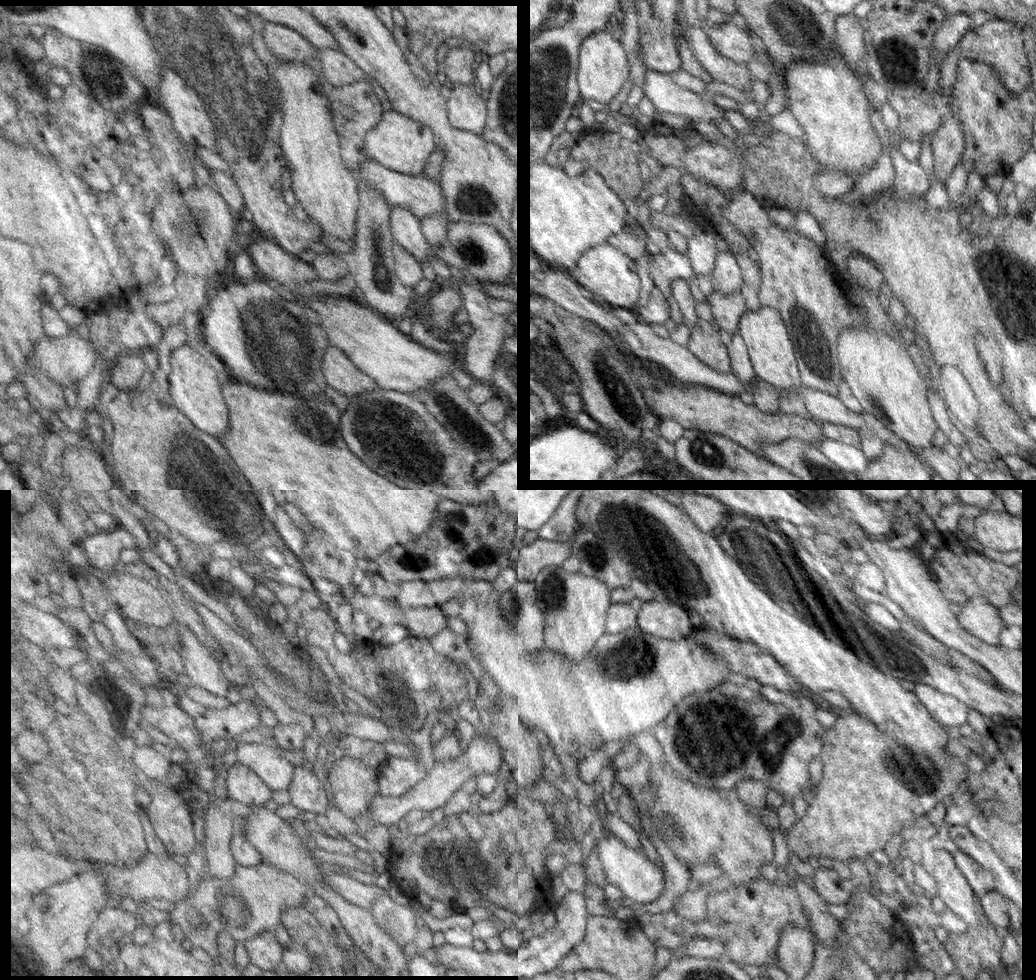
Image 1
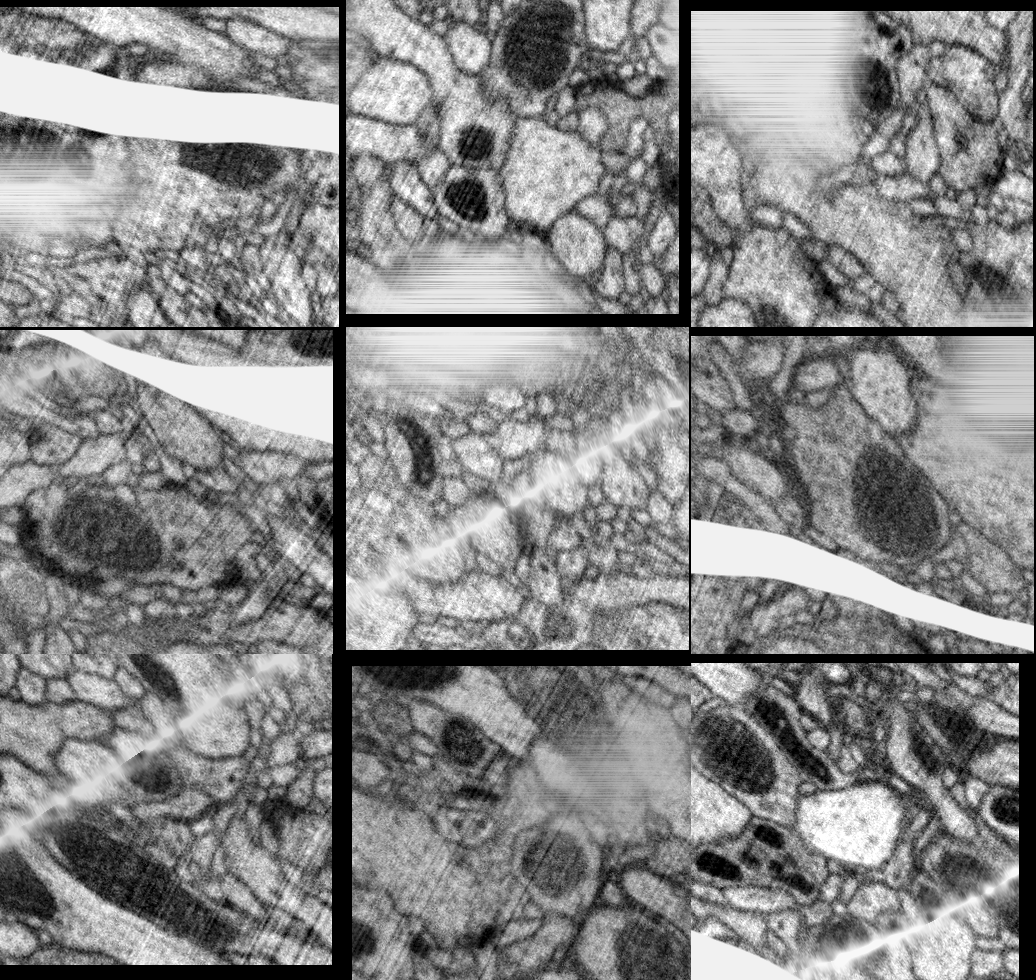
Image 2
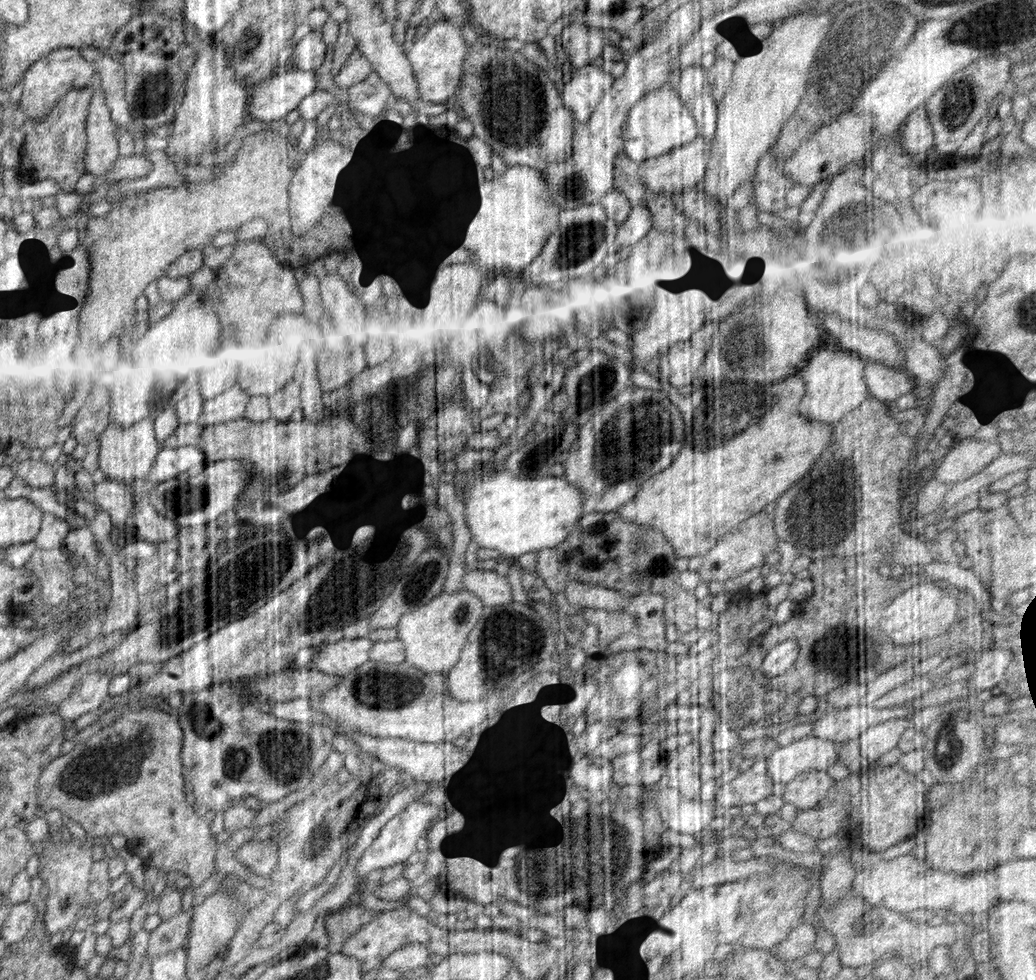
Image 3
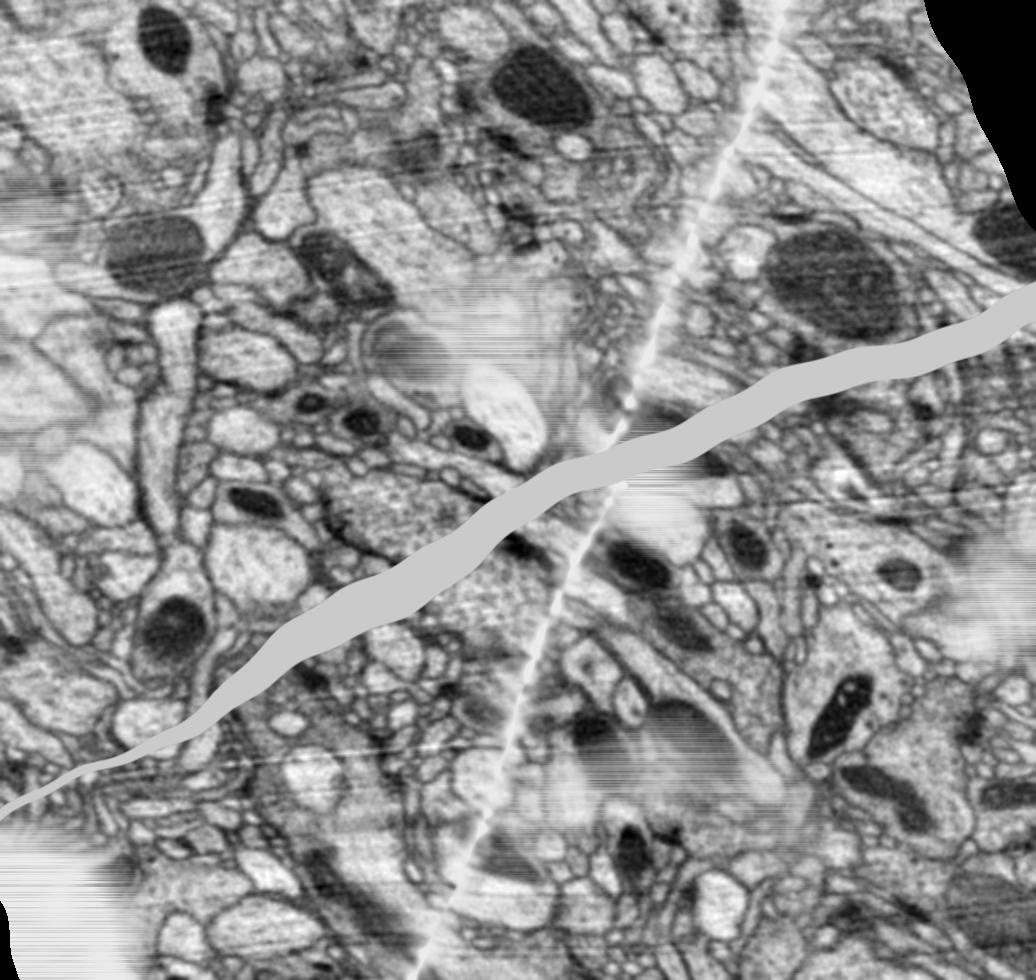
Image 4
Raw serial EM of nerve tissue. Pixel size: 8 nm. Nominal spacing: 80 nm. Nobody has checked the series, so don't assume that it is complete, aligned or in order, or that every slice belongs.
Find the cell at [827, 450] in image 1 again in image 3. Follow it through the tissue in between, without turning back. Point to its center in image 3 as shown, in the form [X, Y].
[168, 464]

